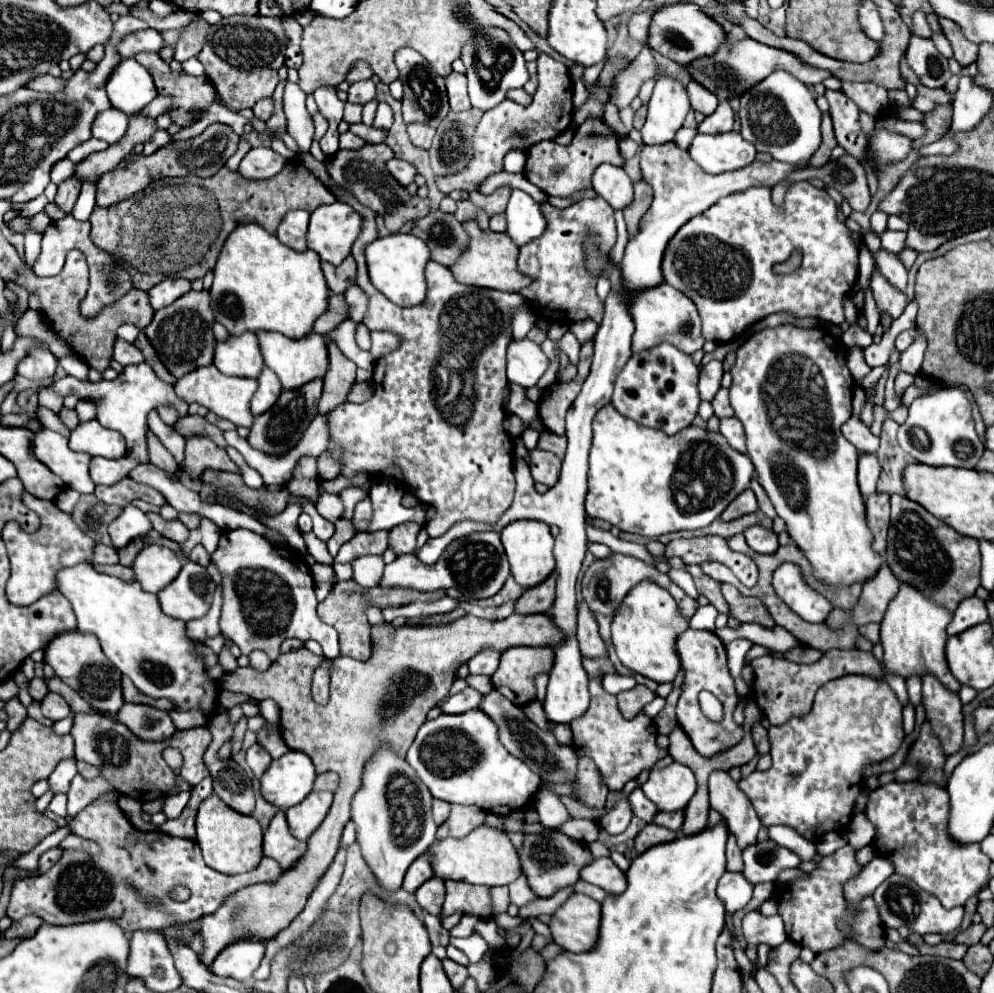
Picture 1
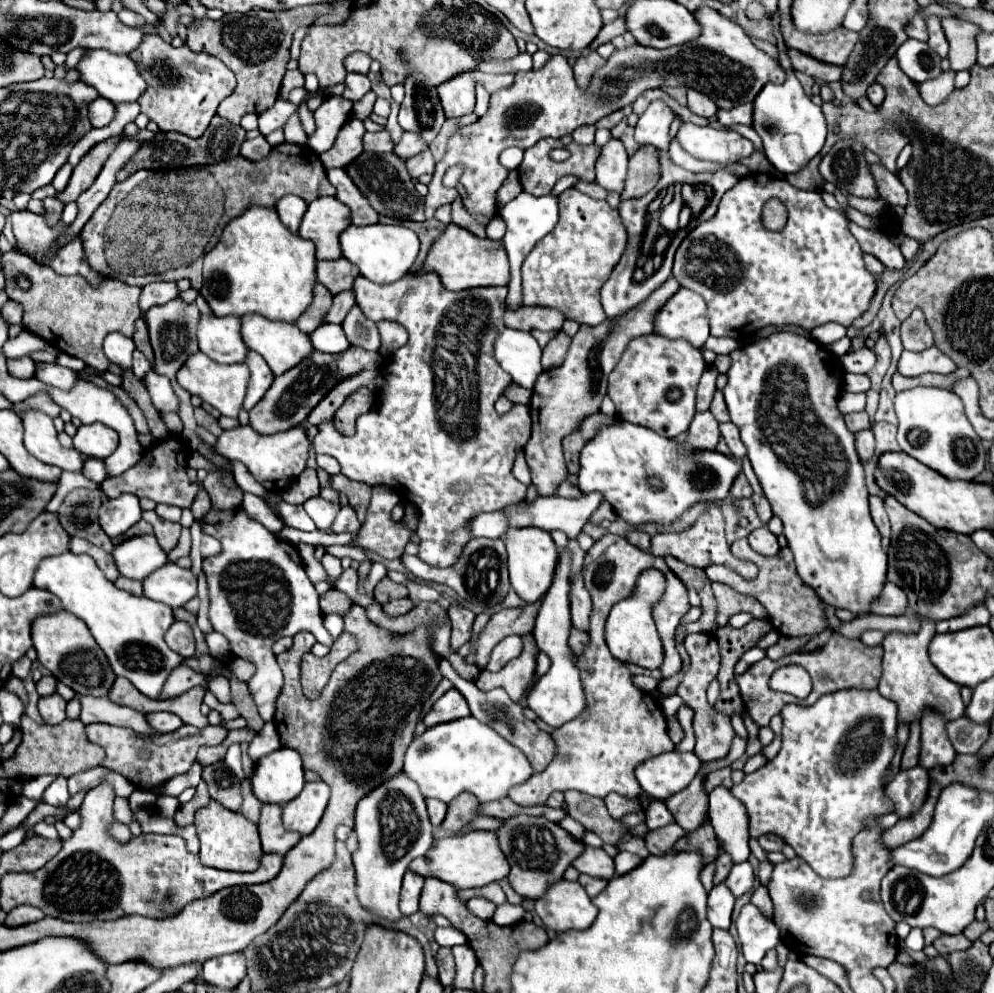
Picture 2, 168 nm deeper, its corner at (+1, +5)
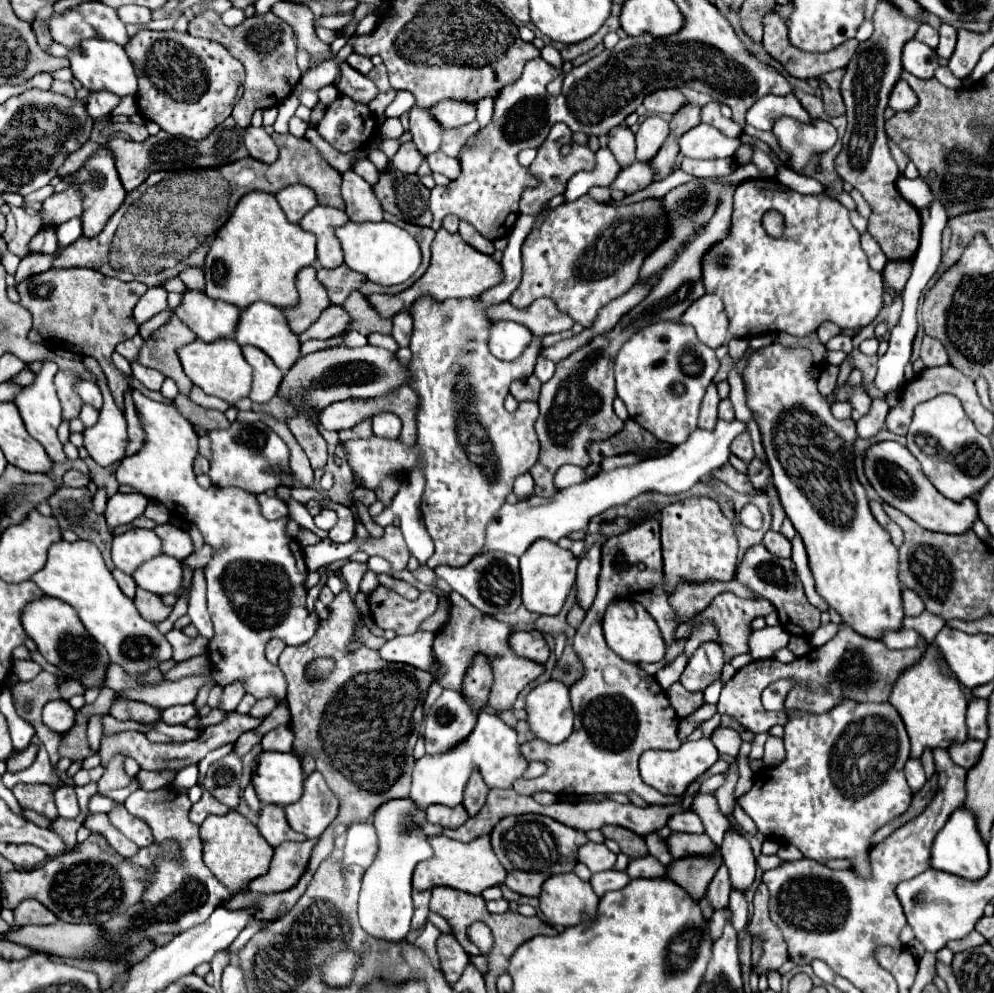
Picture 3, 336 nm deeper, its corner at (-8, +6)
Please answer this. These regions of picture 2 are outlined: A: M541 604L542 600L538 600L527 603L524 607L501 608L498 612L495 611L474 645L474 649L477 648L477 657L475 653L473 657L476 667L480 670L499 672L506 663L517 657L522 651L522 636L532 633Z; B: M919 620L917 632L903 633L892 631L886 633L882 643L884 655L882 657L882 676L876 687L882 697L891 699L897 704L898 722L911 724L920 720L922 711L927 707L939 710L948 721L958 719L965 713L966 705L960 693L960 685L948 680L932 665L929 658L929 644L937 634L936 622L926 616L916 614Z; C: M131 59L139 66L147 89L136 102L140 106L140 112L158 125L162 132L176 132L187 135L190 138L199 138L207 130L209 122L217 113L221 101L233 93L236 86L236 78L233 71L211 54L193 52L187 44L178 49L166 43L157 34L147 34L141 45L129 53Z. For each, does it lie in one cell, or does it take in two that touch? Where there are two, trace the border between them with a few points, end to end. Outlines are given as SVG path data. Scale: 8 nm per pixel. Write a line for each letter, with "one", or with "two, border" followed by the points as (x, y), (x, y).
A: two, border (521, 636), (517, 634), (505, 636), (490, 651), (485, 668)
B: one
C: one

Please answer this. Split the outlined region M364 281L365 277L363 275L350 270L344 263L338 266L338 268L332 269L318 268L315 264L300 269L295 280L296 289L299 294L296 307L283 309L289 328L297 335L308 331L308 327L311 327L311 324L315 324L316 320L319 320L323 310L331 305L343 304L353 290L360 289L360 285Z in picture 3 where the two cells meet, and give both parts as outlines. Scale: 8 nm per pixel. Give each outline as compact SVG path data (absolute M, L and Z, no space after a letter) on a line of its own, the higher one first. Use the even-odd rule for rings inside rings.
M344 263L338 268L317 269L317 278L328 293L330 305L341 305L353 290L359 290L365 277L350 270Z
M308 266L300 269L296 275L295 285L298 292L296 307L283 309L289 328L299 335L308 331L311 324L319 320L320 314L330 305L328 293L317 278L318 267Z

